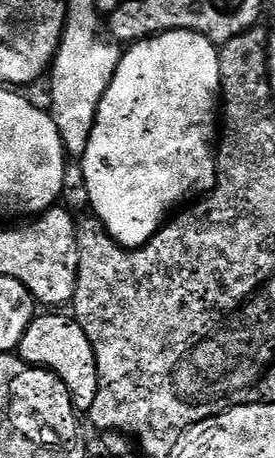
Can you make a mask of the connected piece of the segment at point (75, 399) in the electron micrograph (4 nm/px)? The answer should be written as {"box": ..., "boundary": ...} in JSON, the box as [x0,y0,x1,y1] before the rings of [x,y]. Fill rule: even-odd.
{"box":[17,312,99,411],"boundary":[[[63,312],[40,313],[29,324],[17,353],[30,366],[41,366],[44,370],[52,370],[70,392],[71,403],[76,411],[91,411],[93,400],[97,400],[99,387],[97,360],[93,344],[89,344],[89,336],[85,336],[85,332],[74,317],[67,315],[66,318]]]}

